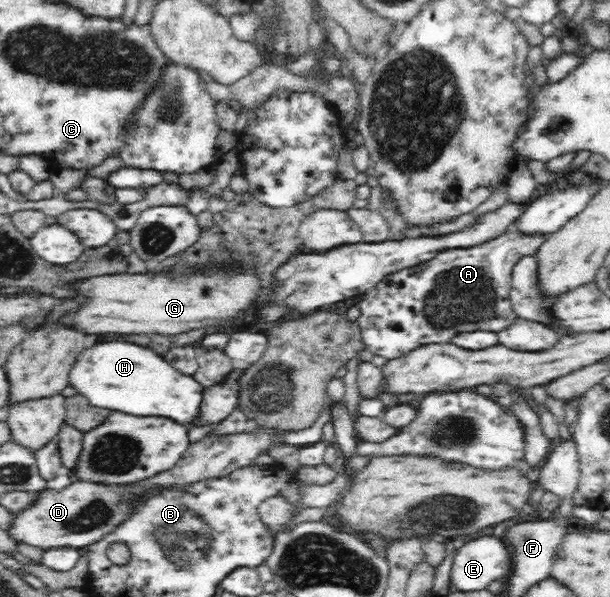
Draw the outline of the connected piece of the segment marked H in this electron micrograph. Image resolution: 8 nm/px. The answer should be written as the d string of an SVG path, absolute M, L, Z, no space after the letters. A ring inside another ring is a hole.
M119 340L85 348L68 374L68 383L95 408L133 416L163 416L182 425L190 425L197 418L204 391L192 376L183 376L153 350Z

